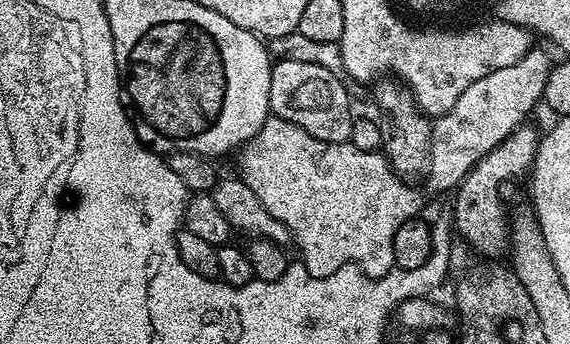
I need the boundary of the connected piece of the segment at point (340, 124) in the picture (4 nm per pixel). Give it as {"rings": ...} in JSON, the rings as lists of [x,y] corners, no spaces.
{"rings":[[[275,60],[270,70],[271,114],[296,123],[296,127],[308,131],[308,135],[321,141],[349,142],[356,111],[350,106],[347,82],[342,82],[342,79],[339,74],[328,71],[316,63]]]}

